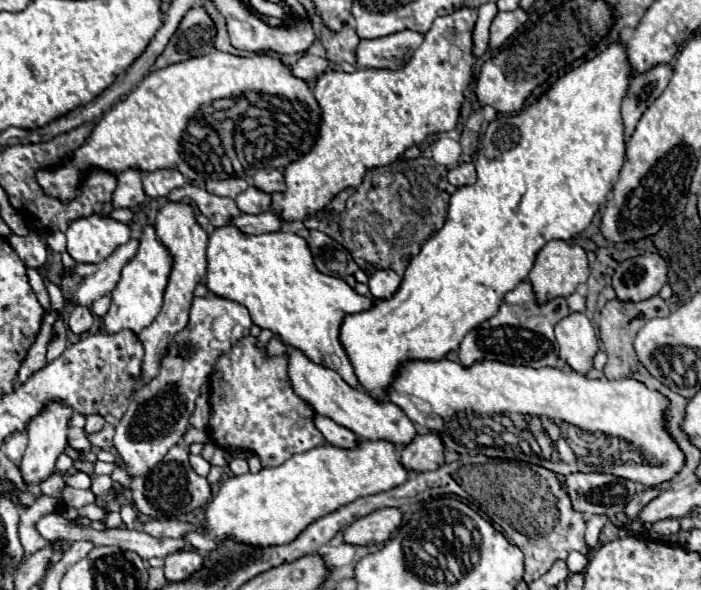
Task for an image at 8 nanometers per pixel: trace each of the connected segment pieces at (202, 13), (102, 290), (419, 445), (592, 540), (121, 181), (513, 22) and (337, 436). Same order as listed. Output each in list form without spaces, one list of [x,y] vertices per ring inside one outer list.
[[[202,6],[190,8],[190,12],[186,12],[178,30],[170,38],[170,44],[166,46],[162,56],[158,56],[154,68],[164,68],[170,64],[184,62],[188,58],[196,58],[200,56],[202,48],[212,50],[214,40],[216,40],[216,24],[206,12],[206,8]]]
[[[130,238],[118,246],[100,264],[78,264],[74,276],[62,276],[62,294],[66,302],[92,306],[92,302],[114,290],[122,268],[136,256],[140,240]]]
[[[432,432],[418,434],[400,452],[400,464],[410,472],[430,472],[444,464],[442,440]]]
[[[592,516],[588,520],[588,526],[586,526],[586,546],[588,546],[588,554],[592,554],[600,542],[600,534],[602,534],[602,528],[606,524],[606,516]]]
[[[126,170],[126,172],[118,174],[118,184],[116,184],[116,190],[112,194],[112,206],[138,210],[144,200],[146,200],[146,194],[142,190],[140,172],[138,170]]]
[[[514,10],[514,12],[498,12],[496,18],[490,24],[490,42],[488,46],[492,50],[500,48],[516,30],[520,30],[524,26],[524,22],[528,20],[524,10]]]
[[[316,414],[314,424],[316,424],[316,428],[322,432],[322,436],[324,436],[332,446],[350,450],[350,448],[356,448],[358,442],[360,442],[358,436],[356,436],[352,430],[348,430],[348,428],[336,424],[336,422],[332,422],[332,420],[326,418],[326,416]]]

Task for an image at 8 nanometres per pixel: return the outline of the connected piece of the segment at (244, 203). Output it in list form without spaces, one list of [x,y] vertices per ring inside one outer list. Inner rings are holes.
[[[248,186],[248,190],[244,190],[236,198],[236,204],[238,204],[240,212],[244,212],[244,214],[268,212],[268,208],[270,208],[270,194],[258,190],[256,186]]]

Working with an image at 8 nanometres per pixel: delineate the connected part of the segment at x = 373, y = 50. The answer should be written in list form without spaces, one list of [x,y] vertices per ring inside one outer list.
[[[412,30],[394,32],[390,36],[374,40],[360,40],[356,50],[356,62],[360,68],[398,70],[410,60],[410,56],[420,44],[422,34]]]

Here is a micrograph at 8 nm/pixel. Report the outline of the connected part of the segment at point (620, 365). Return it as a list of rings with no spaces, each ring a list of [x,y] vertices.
[[[654,296],[650,300],[644,302],[630,302],[630,304],[622,304],[620,300],[612,300],[606,302],[606,306],[602,308],[602,320],[600,320],[600,340],[604,344],[604,352],[608,356],[608,362],[604,366],[604,376],[608,380],[620,380],[620,378],[632,378],[638,370],[638,358],[634,352],[634,336],[638,334],[638,330],[642,328],[642,324],[646,324],[650,318],[658,318],[658,316],[668,316],[670,314],[670,306],[668,302],[664,302],[660,296]]]

